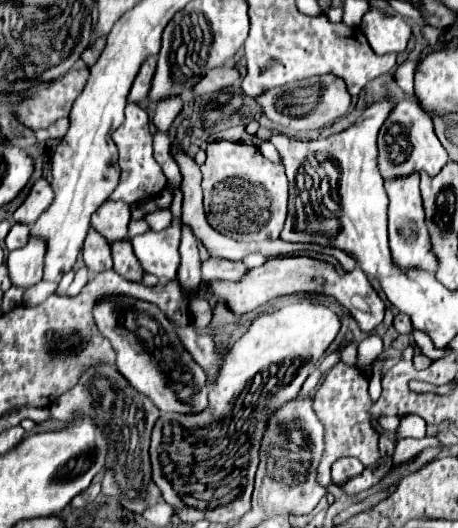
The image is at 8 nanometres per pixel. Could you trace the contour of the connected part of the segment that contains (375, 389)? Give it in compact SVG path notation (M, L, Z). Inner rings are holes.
M381 363L373 364L373 375L372 379L370 379L370 399L372 401L376 401L378 397L380 397L380 393L382 393L382 387L380 387L380 367Z

